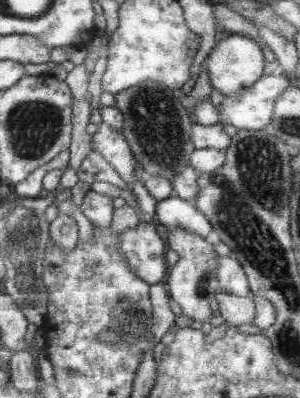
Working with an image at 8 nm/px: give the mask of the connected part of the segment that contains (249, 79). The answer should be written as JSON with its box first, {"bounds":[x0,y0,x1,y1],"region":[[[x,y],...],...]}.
{"bounds":[203,34,267,96],"region":[[[233,34],[218,44],[203,64],[208,64],[210,68],[214,88],[224,95],[238,96],[244,90],[254,87],[254,84],[266,75],[267,57],[265,50],[254,39],[241,34]]]}

